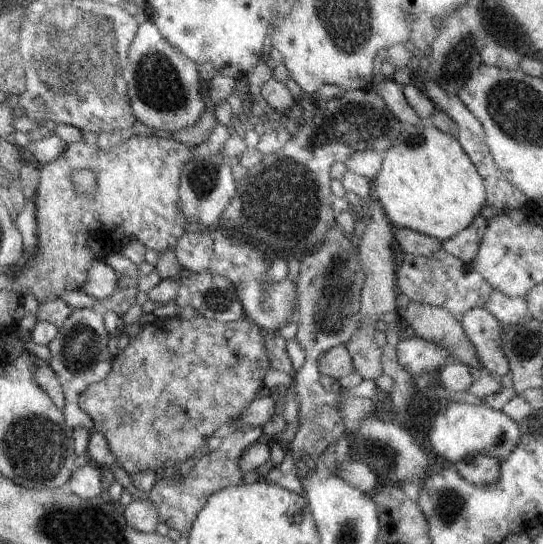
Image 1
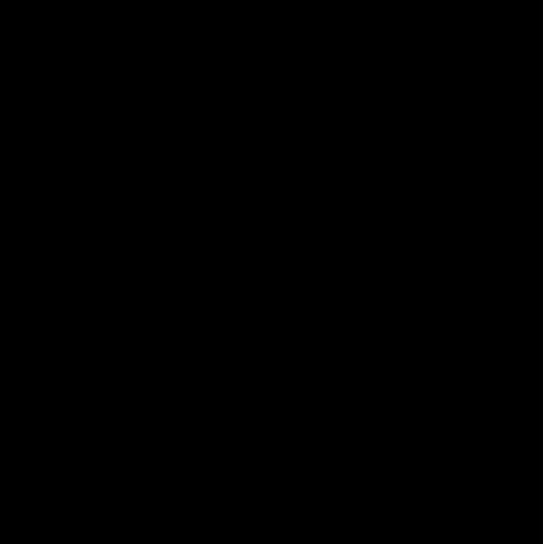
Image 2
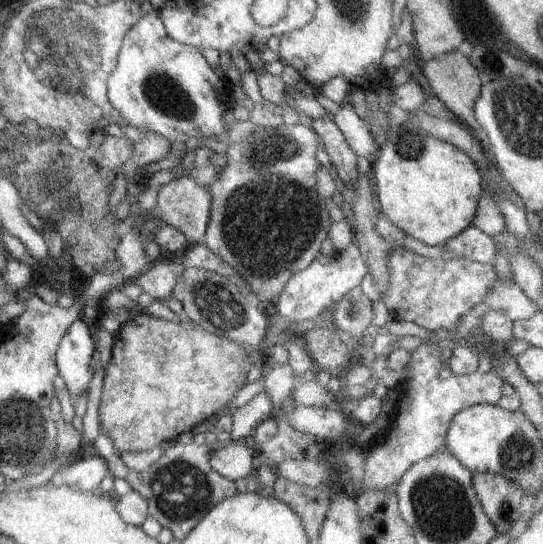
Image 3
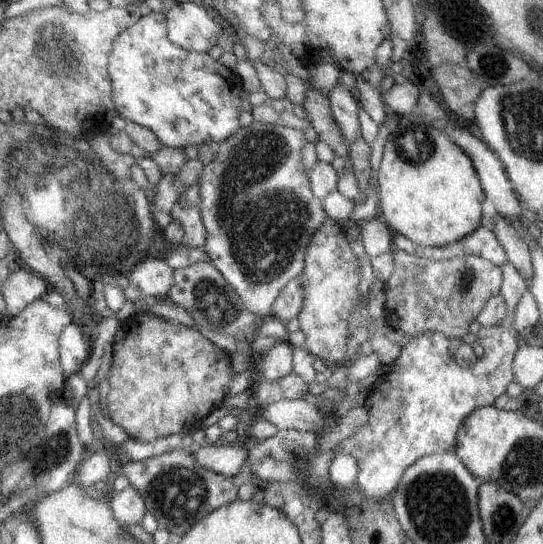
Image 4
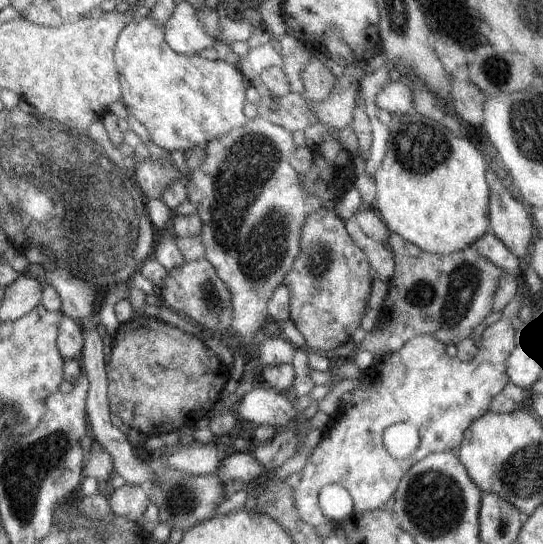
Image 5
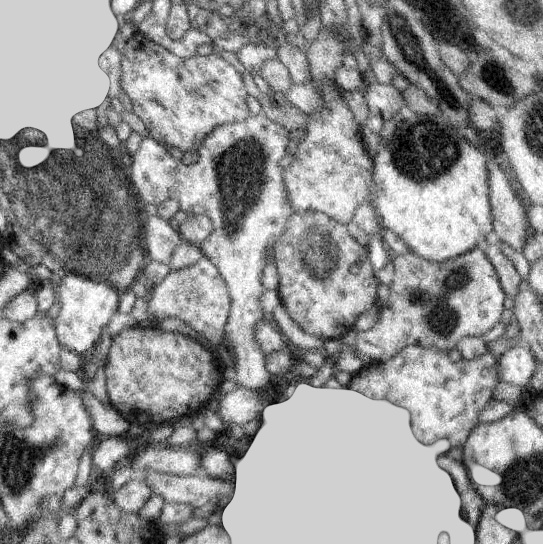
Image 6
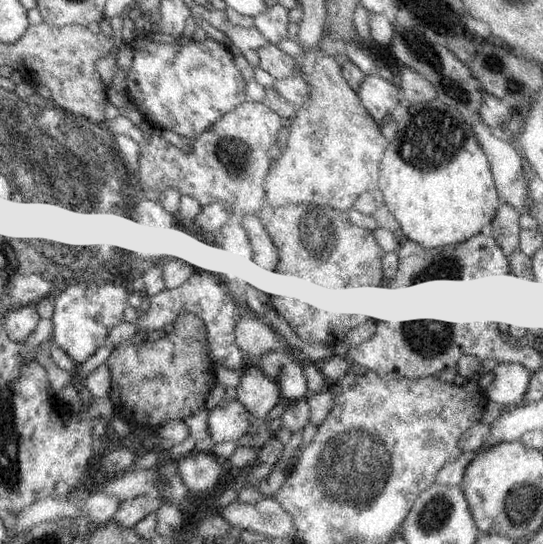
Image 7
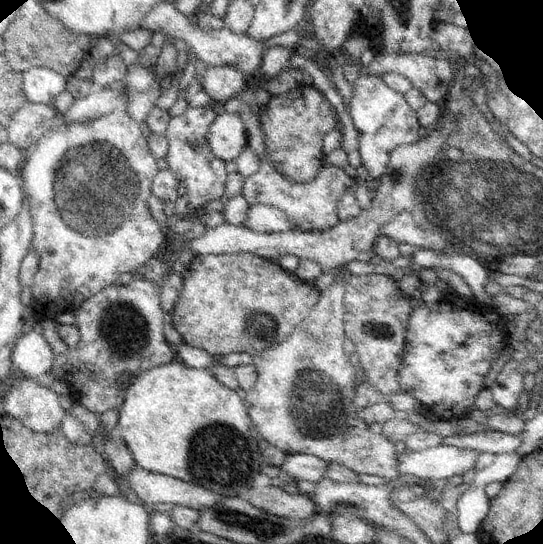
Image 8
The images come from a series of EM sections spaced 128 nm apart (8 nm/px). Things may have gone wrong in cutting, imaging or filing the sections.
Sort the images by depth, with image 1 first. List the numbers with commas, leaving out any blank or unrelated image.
1, 3, 4, 5, 6, 7, 8

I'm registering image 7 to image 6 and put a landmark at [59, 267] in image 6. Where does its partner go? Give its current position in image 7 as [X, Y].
[57, 277]

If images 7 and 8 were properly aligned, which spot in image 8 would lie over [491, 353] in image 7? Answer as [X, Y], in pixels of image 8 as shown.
[60, 364]

